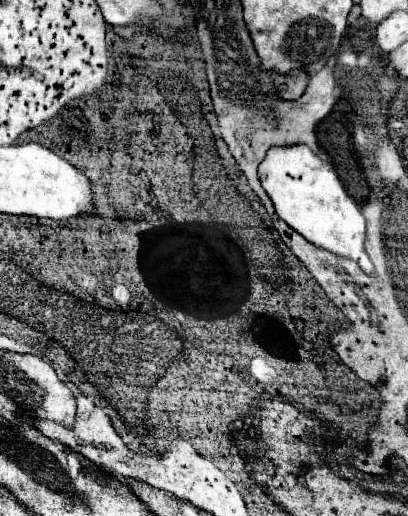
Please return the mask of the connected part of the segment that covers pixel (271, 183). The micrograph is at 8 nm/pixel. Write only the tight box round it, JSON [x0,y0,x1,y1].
[259,145,373,275]

